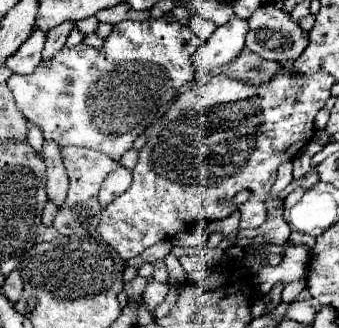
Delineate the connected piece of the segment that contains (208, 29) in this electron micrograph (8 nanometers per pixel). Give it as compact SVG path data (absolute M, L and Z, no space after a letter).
M192 17L190 19L190 29L200 37L200 39L208 39L214 31L216 31L216 23L212 23L212 21L208 21L208 19L204 19L204 17Z

